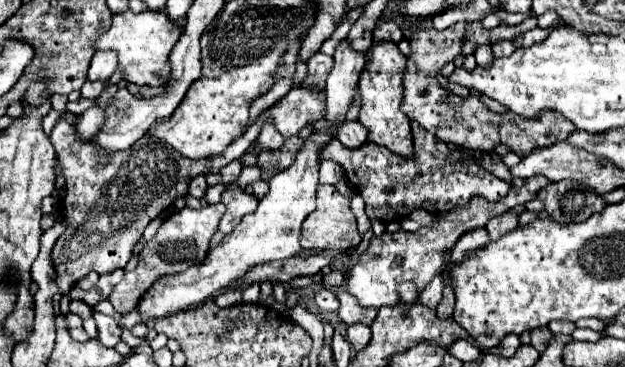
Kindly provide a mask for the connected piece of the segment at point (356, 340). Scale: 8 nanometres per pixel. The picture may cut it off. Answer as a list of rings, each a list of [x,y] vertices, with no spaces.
[[[356,323],[356,325],[350,325],[348,331],[346,331],[346,341],[354,347],[354,351],[360,351],[368,345],[370,341],[370,327],[362,325],[362,323]]]

